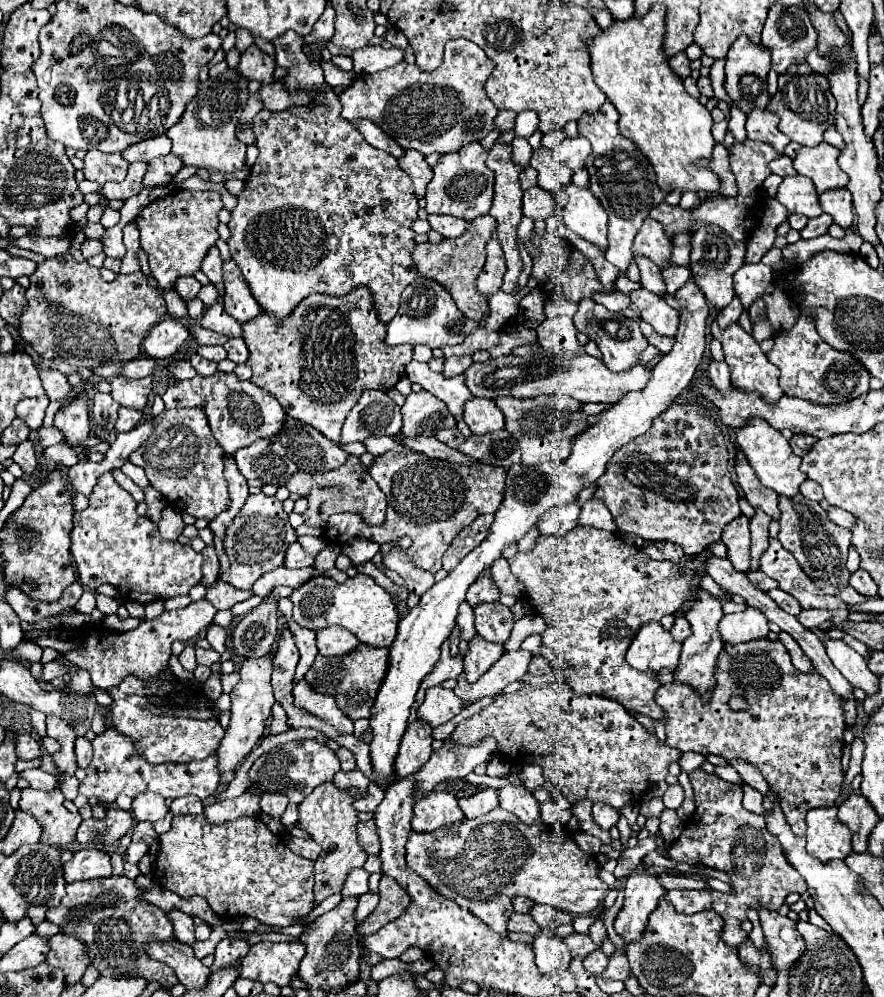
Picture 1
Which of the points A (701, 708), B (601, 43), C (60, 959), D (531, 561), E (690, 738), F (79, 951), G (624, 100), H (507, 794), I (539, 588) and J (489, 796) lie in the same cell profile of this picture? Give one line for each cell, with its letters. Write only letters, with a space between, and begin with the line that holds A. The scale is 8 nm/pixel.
A E
B G
C F
D I
H
J

